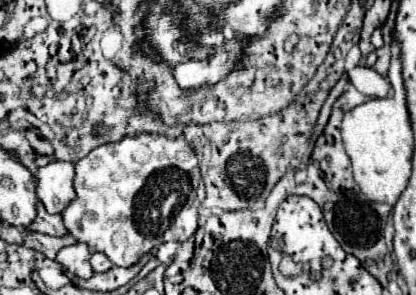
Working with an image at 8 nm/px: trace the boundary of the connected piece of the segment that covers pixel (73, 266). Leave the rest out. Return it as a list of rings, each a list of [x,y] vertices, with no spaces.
[[[74,243],[58,251],[56,261],[62,263],[70,273],[78,275],[80,279],[90,279],[92,277],[92,267],[90,267],[90,251],[86,243]]]

